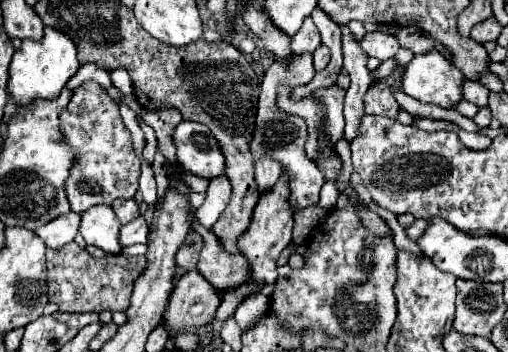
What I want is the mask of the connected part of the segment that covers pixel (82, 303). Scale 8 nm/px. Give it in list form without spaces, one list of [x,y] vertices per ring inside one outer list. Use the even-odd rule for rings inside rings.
[[[69,243],[61,249],[47,249],[47,285],[49,299],[55,301],[61,309],[71,311],[71,301],[75,303],[75,313],[85,311],[127,311],[135,279],[143,273],[147,265],[145,257],[123,257],[123,255],[105,255],[103,259],[93,259],[77,243]]]

